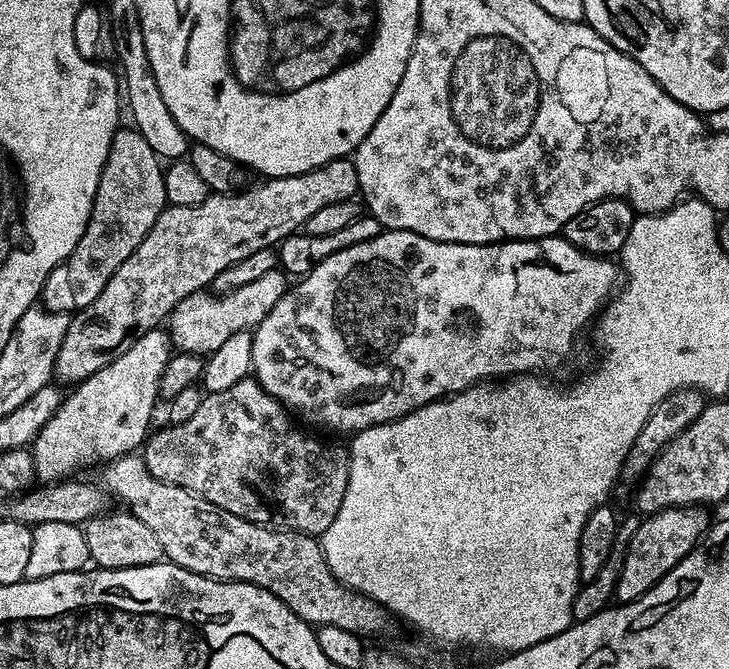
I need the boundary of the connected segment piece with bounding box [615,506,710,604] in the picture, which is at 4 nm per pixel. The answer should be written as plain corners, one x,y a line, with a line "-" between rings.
703,507
667,508
661,512
645,515
638,526
638,534
630,538
630,546
624,555
622,570
618,574
615,599
621,604
642,598
659,580
686,554
690,554
701,543
710,527
710,519

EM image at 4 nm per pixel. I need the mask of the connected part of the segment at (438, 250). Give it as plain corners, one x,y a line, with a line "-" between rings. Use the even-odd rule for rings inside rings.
382,230
366,242
358,242
358,246
330,254
326,262
318,262
312,272
297,279
294,286
282,294
278,306
274,306
274,310
270,310
268,317
252,332
252,372
257,382
279,404
283,404
289,413
300,412
299,419
305,425
313,424
308,426
313,429
325,428
328,432
355,434
370,426
402,418
415,408
462,392
474,384
519,376
529,370
536,370
539,364
547,360
570,355
580,331
597,319
598,313
617,287
618,268
612,263
611,259
578,250
578,246
560,234
543,236
537,240
505,240
498,244
447,244
406,230

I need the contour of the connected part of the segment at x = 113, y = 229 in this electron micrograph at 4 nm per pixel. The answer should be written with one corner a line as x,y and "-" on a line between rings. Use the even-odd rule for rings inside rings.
121,127
114,134
114,142
110,142
110,154
94,194
92,213
82,238
78,238
80,252
72,252
76,256
76,260
71,260
70,275
76,310
90,306
94,298
106,290
106,282
114,278
114,270
118,270
118,266
138,250
142,238
150,234
154,222
158,222
158,214
164,212
167,204
160,157
150,150
150,142
146,142
135,127

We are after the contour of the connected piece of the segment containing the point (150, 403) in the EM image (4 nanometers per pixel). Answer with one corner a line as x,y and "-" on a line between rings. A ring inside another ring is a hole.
163,327
152,328
126,354
75,385
35,438
31,453
37,481
67,480
83,473
80,471
91,464
103,466
110,460
135,453
150,435
148,423
160,396
162,370
166,370
173,355
171,336

